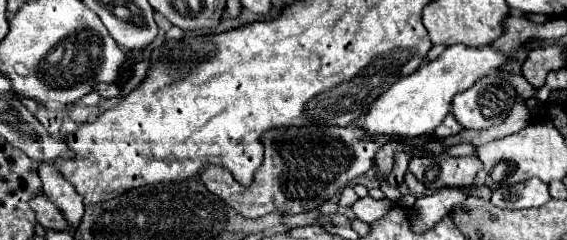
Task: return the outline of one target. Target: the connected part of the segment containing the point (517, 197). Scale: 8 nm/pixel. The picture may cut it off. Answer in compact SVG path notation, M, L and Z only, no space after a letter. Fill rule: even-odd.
M531 178L527 182L517 184L501 184L497 190L493 190L491 204L497 208L537 208L549 202L549 188L545 182L539 182L537 178Z

